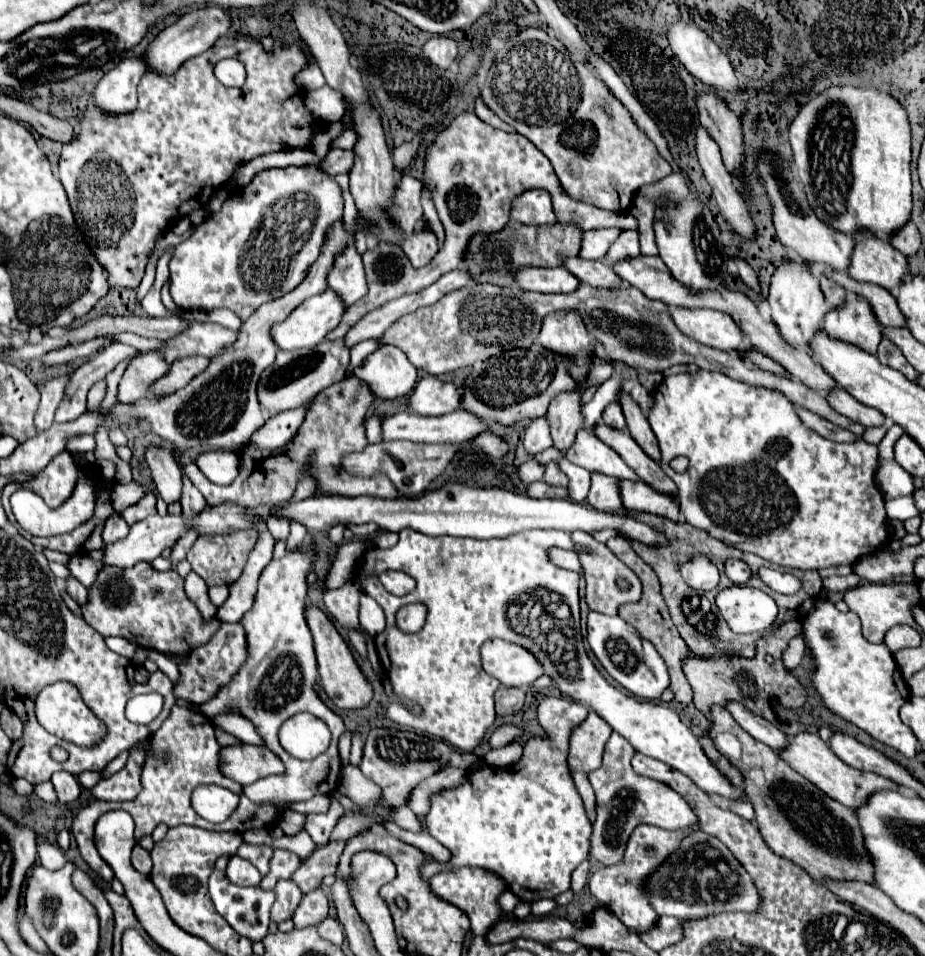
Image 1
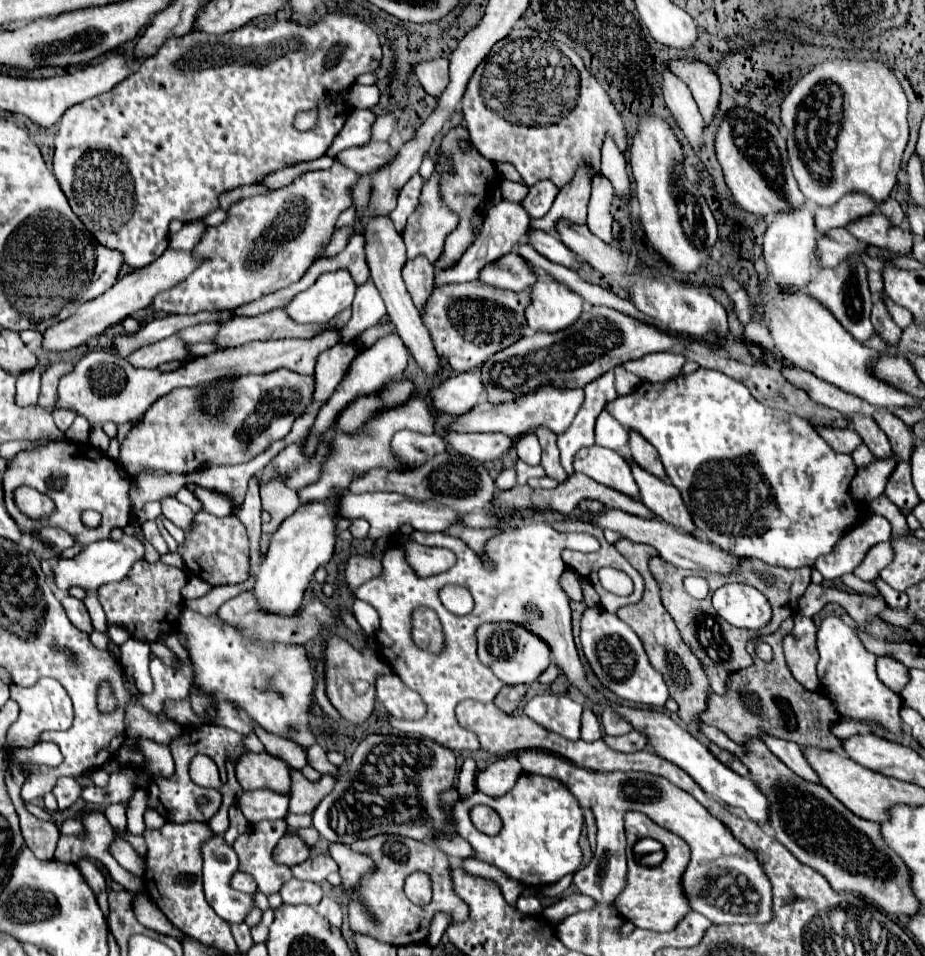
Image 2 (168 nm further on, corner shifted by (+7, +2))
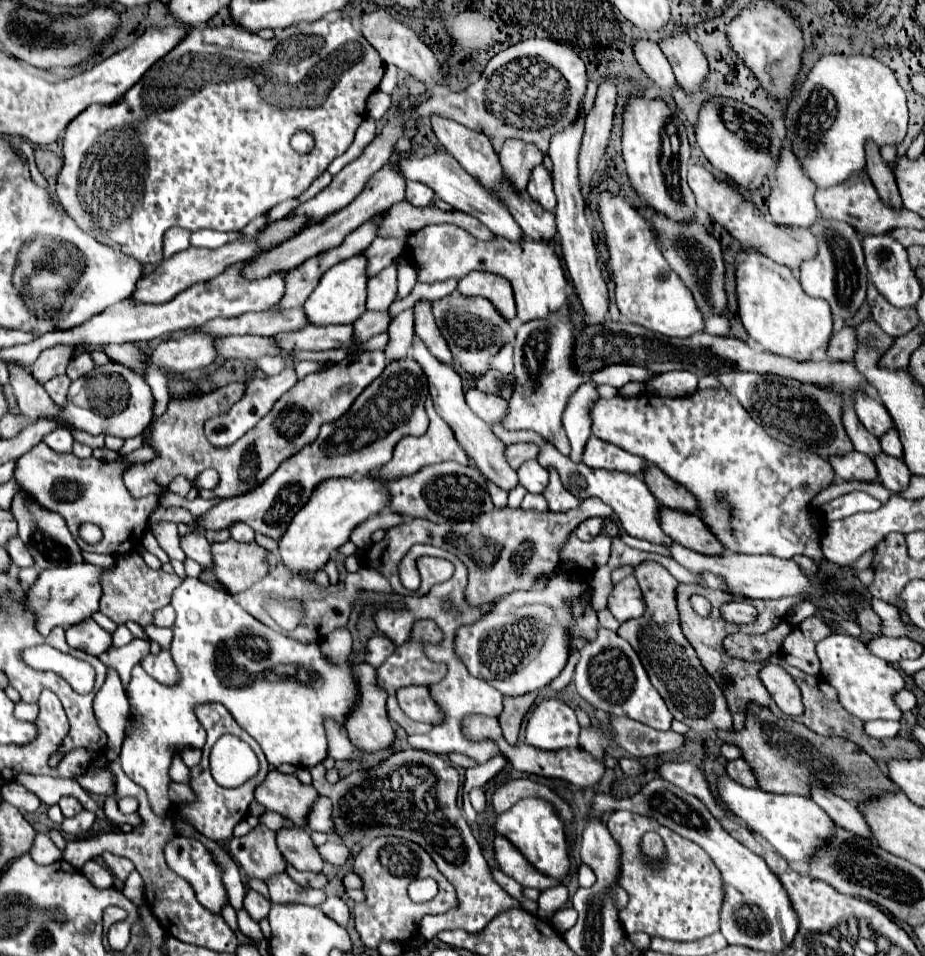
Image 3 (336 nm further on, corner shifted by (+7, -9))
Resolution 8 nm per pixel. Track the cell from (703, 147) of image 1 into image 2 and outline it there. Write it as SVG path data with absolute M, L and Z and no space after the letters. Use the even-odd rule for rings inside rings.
M669 70L663 72L663 96L665 102L679 126L679 130L687 136L689 146L697 156L701 156L703 150L703 130L705 122L699 114L699 108L695 106L695 100L689 92L689 88Z

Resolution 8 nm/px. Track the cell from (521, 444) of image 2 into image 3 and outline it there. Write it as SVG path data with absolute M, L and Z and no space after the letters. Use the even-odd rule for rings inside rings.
M527 461L523 467L517 471L519 473L519 483L529 491L529 493L543 493L549 481L549 471L543 469L537 461Z

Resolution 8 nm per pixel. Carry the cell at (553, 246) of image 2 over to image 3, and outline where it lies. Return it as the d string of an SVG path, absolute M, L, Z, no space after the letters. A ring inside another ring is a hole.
M439 151L439 153L433 153L429 157L423 157L423 159L409 159L409 161L403 161L399 165L401 173L405 179L411 179L411 181L421 181L425 183L427 187L431 187L445 203L449 203L453 209L457 211L463 211L467 215L473 215L477 217L485 227L489 227L495 235L501 235L509 241L521 241L525 235L521 231L521 227L515 223L515 219L511 217L511 213L499 203L495 201L473 177L467 177L467 173L463 173L463 167L455 161L455 157L451 157L447 151Z

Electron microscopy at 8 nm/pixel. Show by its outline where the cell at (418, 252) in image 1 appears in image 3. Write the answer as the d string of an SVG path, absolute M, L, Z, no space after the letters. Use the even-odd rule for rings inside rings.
M419 301L415 305L415 335L427 345L429 353L433 353L435 359L439 359L441 363L447 363L447 365L453 363L449 345L447 345L445 337L441 335L439 327L431 315L431 303L429 301Z

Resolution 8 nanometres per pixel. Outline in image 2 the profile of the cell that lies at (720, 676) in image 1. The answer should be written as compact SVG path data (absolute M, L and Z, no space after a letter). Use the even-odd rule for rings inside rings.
M787 618L781 628L767 636L767 644L773 648L773 662L765 664L757 658L755 650L749 650L753 664L749 668L733 672L725 682L725 694L709 694L707 710L699 716L703 724L715 726L725 732L733 742L743 744L749 736L759 738L759 732L773 734L783 740L791 740L799 746L817 746L825 750L841 748L841 740L829 732L829 724L837 720L837 710L823 694L805 690L793 674L787 670L783 658L783 638L793 630L793 618Z

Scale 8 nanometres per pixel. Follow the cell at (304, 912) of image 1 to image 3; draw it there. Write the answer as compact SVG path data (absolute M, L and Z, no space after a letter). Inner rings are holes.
M279 873L267 881L271 903L303 903L303 905L321 905L325 893L319 889L303 889L287 873Z

